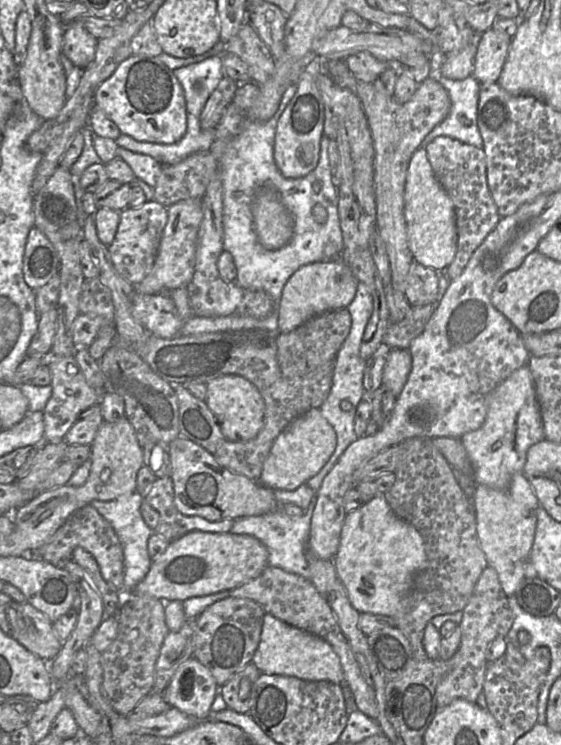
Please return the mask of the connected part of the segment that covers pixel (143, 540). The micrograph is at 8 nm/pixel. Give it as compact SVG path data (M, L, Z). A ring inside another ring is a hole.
M132 492L119 496L110 501L93 500L91 505L112 525L118 536L124 554L124 584L119 591L120 601L127 599L135 587L147 575L152 559L148 552L148 540L153 533L142 517L140 507L143 496L139 492Z

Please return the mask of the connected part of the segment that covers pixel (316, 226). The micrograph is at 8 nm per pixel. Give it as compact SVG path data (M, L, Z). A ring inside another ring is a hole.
M290 85L285 90L276 113L269 120L261 122L246 118L242 130L228 143L218 165L218 171L223 186L223 250L229 252L233 258L235 267L237 269L235 283L245 289L260 290L267 293L274 302L274 310L264 319L256 319L251 316L242 314L231 314L228 316L218 317L192 316L185 322L178 335L195 335L211 332L248 330L254 328L266 329L276 332L278 327L276 307L280 301L283 288L292 274L294 274L303 265L313 262L342 260L343 238L338 210L339 193L334 184L334 180L331 174L331 167L329 164L328 148L330 139L326 135L322 136L320 142L320 156L317 166L313 171L302 178L285 178L275 164L274 141L277 122L296 92L296 85ZM263 189L274 190L294 219L293 238L288 244L277 250L269 250L263 247L258 240L255 229L253 204ZM316 205L321 205L327 210L328 216L325 223L318 223L313 218L312 209ZM327 244L334 244L337 247L337 254L333 255L329 259L325 259L324 256L324 248Z

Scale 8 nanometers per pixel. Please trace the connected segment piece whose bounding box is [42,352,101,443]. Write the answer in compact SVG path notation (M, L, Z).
M49 353L45 362L51 374L52 393L43 409L45 443L57 443L64 440L65 434L82 412L98 403L101 393L92 388L86 381L75 355L60 356Z

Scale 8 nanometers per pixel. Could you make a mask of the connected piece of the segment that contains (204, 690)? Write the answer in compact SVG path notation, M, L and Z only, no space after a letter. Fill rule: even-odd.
M192 656L179 665L161 694L172 707L206 720L219 687L210 671Z

